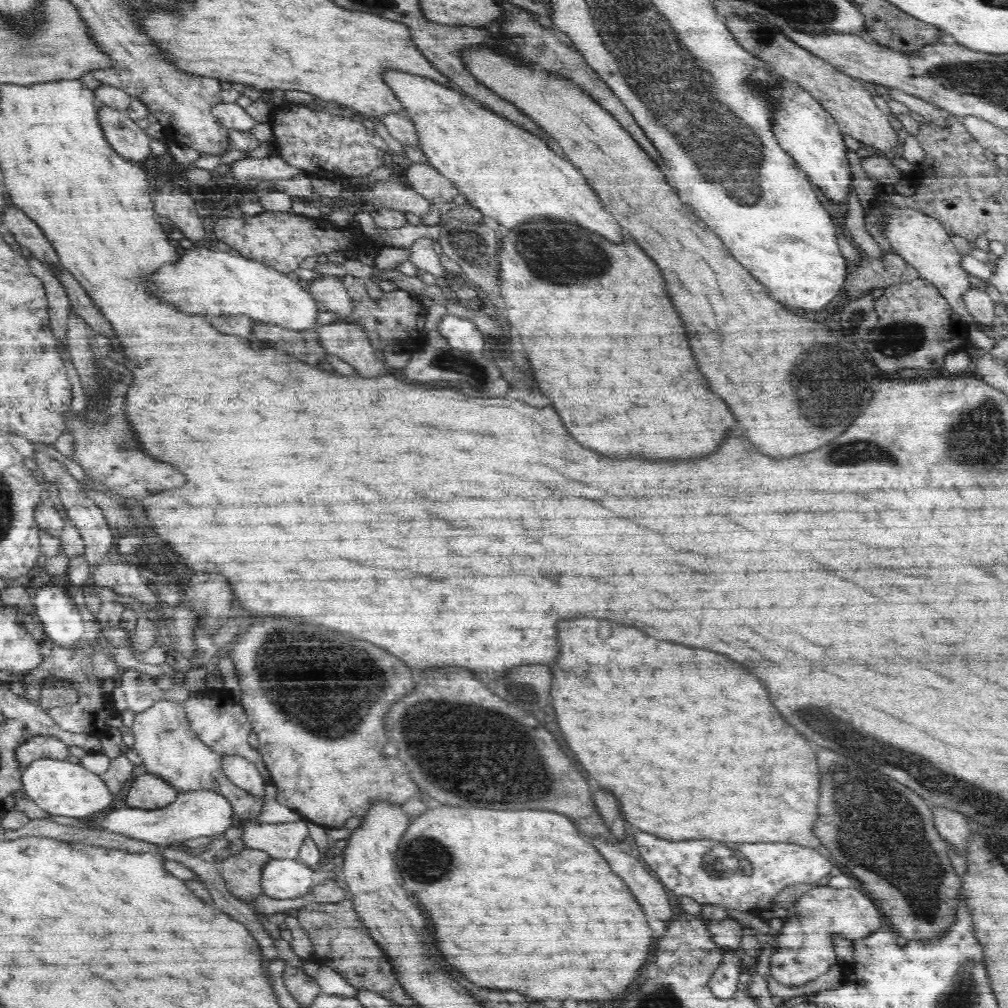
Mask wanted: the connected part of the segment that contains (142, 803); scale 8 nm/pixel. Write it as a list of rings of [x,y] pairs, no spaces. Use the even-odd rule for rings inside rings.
[[[154,775],[136,777],[127,794],[128,807],[139,811],[154,811],[172,804],[178,793],[168,783]]]

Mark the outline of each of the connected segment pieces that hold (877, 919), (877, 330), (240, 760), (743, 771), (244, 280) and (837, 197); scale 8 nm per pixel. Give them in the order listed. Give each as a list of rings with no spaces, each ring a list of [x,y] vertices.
[[[822,881],[813,887],[792,906],[799,915],[783,918],[782,928],[774,935],[776,948],[770,956],[769,967],[774,980],[784,985],[804,985],[826,974],[832,965],[840,963],[834,950],[834,936],[860,943],[883,926],[882,914],[878,914],[872,900],[866,898],[856,885],[838,890]]]
[[[921,276],[886,287],[875,307],[876,326],[866,338],[866,348],[876,366],[886,374],[904,368],[940,368],[949,354],[973,347],[968,324],[957,316],[938,288]]]
[[[224,756],[222,766],[226,776],[236,784],[236,786],[239,786],[242,790],[262,800],[266,798],[266,785],[270,782],[266,782],[265,777],[261,776],[261,771],[257,768],[257,765],[242,756]]]
[[[582,616],[582,618],[572,618],[572,620],[564,618],[556,622],[556,632],[558,632],[556,638],[560,642],[560,652],[576,650],[576,662],[592,662],[592,684],[586,680],[586,688],[580,676],[576,676],[572,668],[564,670],[562,666],[558,666],[558,662],[552,664],[550,668],[552,670],[550,696],[552,696],[560,732],[568,748],[572,750],[576,762],[584,768],[584,772],[592,776],[602,790],[608,790],[618,800],[626,822],[643,832],[654,834],[665,840],[687,840],[694,839],[694,836],[706,836],[720,843],[789,841],[812,849],[821,846],[812,834],[810,826],[816,818],[816,800],[818,800],[818,768],[814,764],[816,756],[806,746],[804,738],[794,728],[790,728],[780,718],[778,712],[774,712],[774,706],[770,704],[762,684],[758,684],[750,674],[746,674],[736,662],[726,660],[722,654],[714,654],[704,648],[692,650],[690,646],[684,646],[684,644],[656,640],[644,634],[640,628],[626,626],[616,620],[600,620],[592,616]]]
[[[205,244],[201,247],[195,245],[190,250],[185,251],[184,256],[182,257],[182,262],[176,263],[174,266],[170,265],[170,268],[168,268],[168,266],[166,266],[166,268],[162,268],[162,272],[158,272],[158,276],[154,276],[153,280],[157,281],[158,286],[158,292],[154,293],[161,293],[161,296],[166,296],[166,300],[174,300],[174,304],[178,304],[178,308],[186,308],[186,312],[206,312],[206,314],[208,314],[208,312],[210,312],[210,314],[214,314],[214,312],[244,312],[246,316],[252,316],[252,318],[256,318],[256,320],[271,322],[272,324],[276,324],[287,329],[314,331],[318,327],[317,320],[323,309],[320,303],[314,298],[314,296],[312,296],[310,291],[304,290],[298,281],[288,278],[286,273],[278,272],[277,269],[270,268],[257,260],[246,258],[245,256],[242,256],[235,251],[226,249],[223,246],[213,248],[206,246]]]
[[[788,82],[784,88],[785,106],[777,112],[777,139],[781,147],[794,157],[798,166],[806,173],[807,179],[816,187],[822,196],[832,200],[832,203],[848,204],[850,195],[854,194],[852,186],[852,165],[848,160],[850,150],[844,142],[844,132],[841,124],[820,104],[806,89],[798,84]]]

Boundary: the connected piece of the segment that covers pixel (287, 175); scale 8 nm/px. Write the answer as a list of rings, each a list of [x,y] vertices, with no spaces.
[[[268,154],[264,158],[246,157],[230,163],[228,176],[240,182],[248,180],[260,180],[268,178],[290,179],[301,170],[298,167],[288,165],[281,156]]]

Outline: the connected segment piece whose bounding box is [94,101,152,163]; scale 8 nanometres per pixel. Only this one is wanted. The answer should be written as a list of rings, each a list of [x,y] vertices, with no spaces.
[[[96,101],[94,116],[98,119],[98,127],[102,129],[107,143],[122,157],[139,163],[152,155],[151,139],[144,129],[130,119],[127,109],[112,108],[108,104]]]

